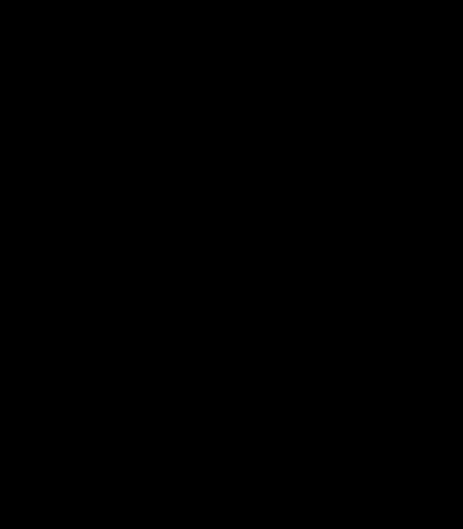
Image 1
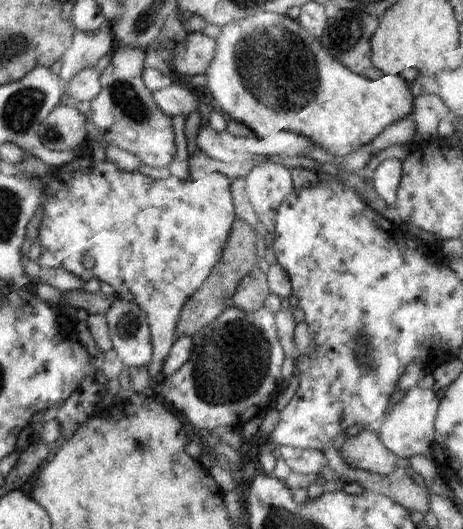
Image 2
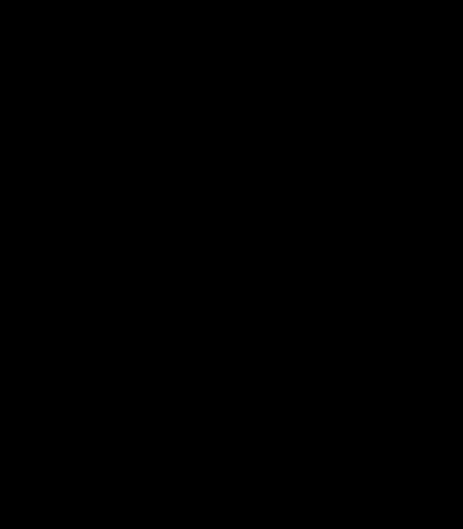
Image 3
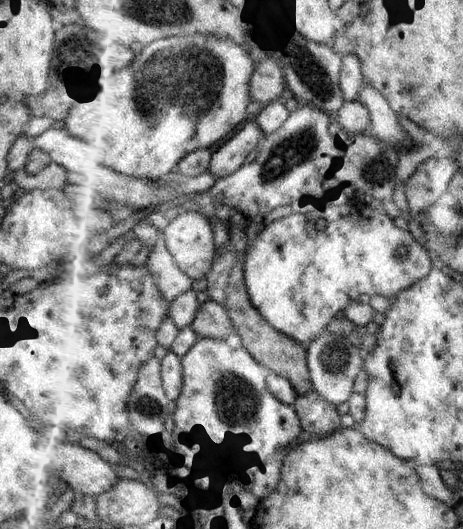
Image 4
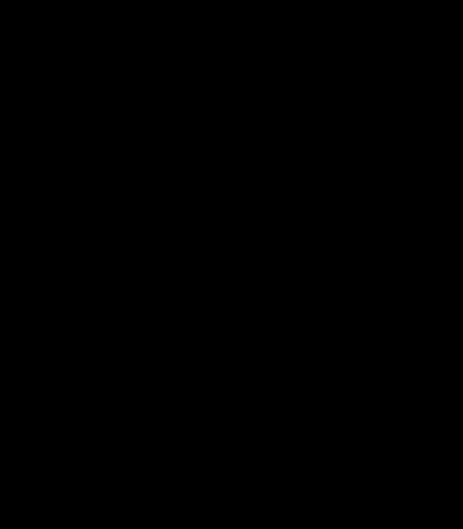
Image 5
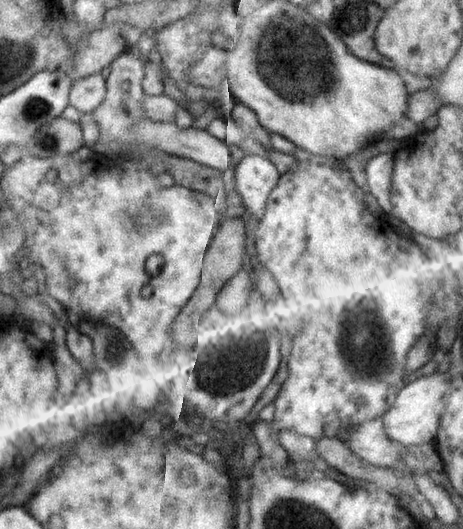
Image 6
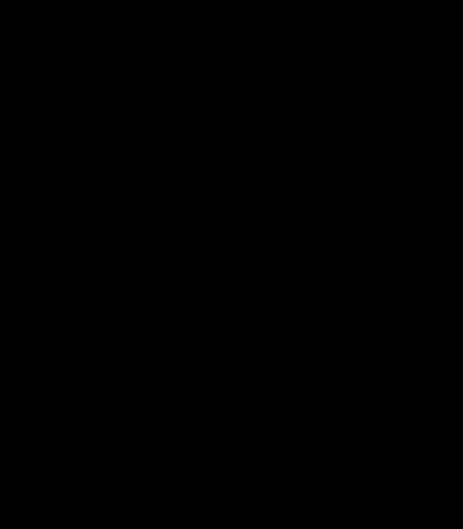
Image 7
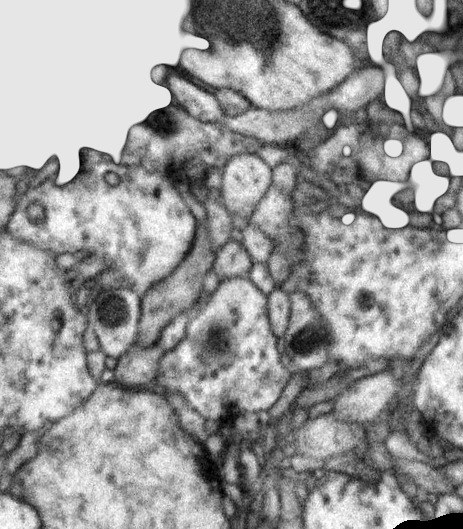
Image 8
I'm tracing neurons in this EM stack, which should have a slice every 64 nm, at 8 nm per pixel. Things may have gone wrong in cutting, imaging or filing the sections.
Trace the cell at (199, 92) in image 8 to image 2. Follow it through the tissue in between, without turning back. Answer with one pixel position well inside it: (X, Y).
(174, 100)

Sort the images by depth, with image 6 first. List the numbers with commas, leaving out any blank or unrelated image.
6, 2, 4, 8

